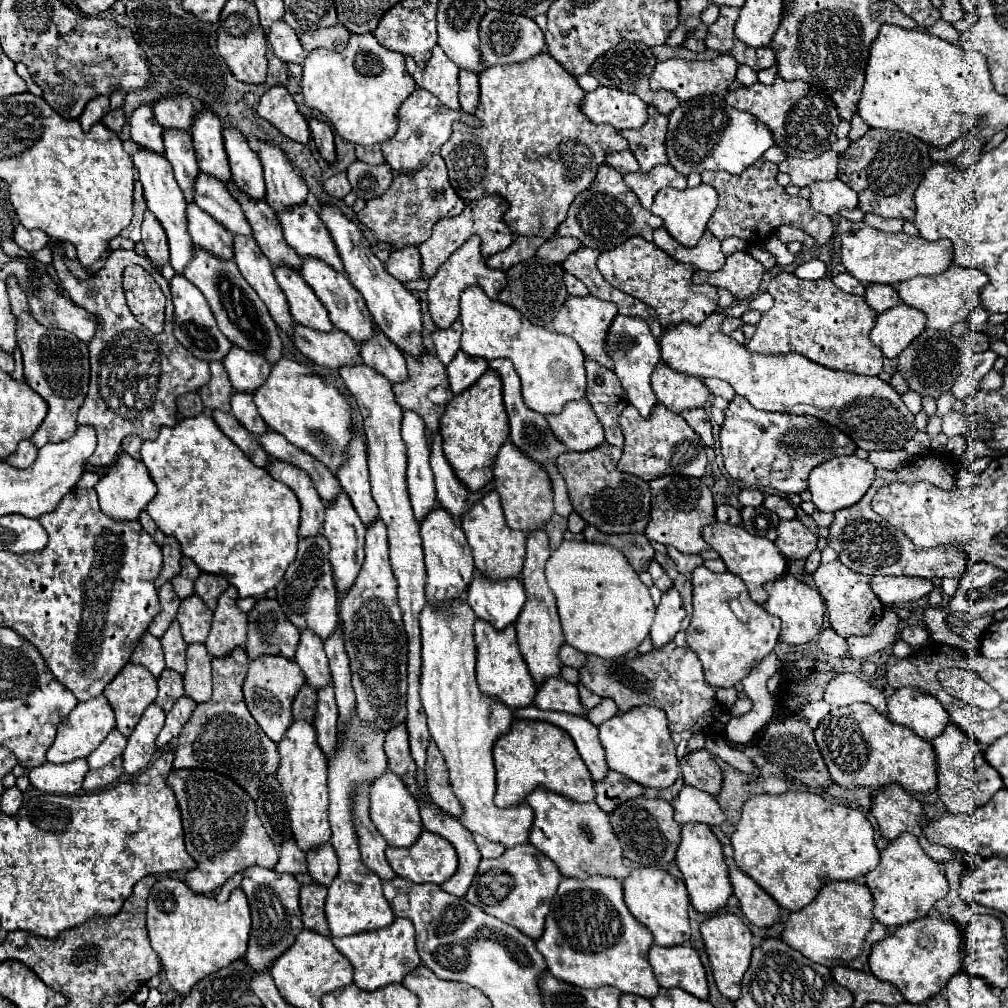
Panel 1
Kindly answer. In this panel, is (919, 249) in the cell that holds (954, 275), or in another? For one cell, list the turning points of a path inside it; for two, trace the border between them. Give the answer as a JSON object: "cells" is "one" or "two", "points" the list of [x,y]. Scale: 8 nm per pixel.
{"cells":"two","points":[[895,286],[917,276],[936,276],[937,274],[942,274],[954,263]]}

